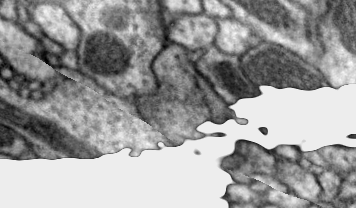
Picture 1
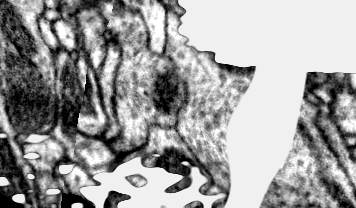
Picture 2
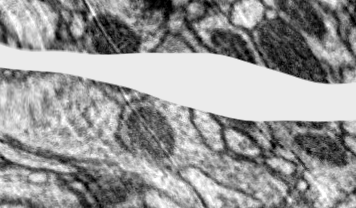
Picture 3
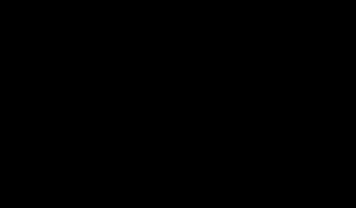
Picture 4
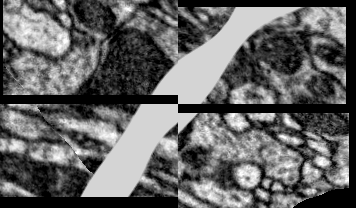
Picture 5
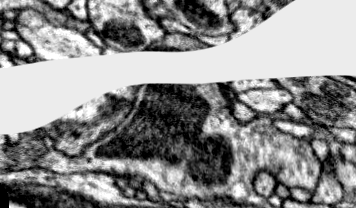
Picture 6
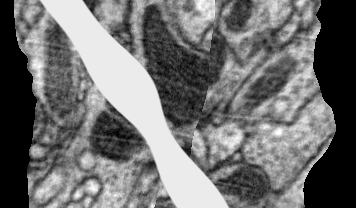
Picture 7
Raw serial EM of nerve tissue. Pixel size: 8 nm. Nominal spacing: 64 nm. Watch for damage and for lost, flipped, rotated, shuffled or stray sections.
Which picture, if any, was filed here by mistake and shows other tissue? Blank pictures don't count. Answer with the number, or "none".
none

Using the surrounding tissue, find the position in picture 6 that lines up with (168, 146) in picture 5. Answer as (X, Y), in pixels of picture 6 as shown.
(175, 176)

